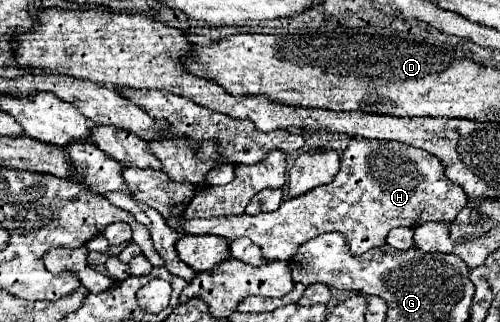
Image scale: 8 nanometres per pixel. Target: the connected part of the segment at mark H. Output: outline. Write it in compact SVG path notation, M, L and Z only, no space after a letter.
M352 138L340 158L340 172L330 184L318 186L302 196L284 200L278 210L256 216L226 216L208 220L180 220L184 234L216 234L226 240L240 236L260 246L266 260L290 260L298 246L324 232L342 232L354 256L386 244L392 228L416 228L424 222L454 220L468 204L468 196L446 176L440 160L426 150L400 142L378 142Z

